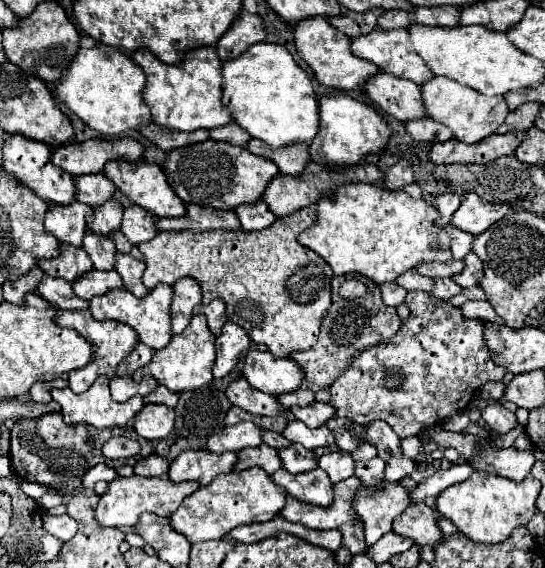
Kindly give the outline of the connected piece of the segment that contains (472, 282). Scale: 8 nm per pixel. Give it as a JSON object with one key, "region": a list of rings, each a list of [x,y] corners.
{"region":[[[469,253],[463,261],[465,261],[463,273],[461,273],[461,275],[455,275],[453,279],[455,279],[463,289],[479,285],[481,277],[483,277],[483,265],[481,265],[481,261],[479,261],[477,255],[473,255],[473,253]]]}

